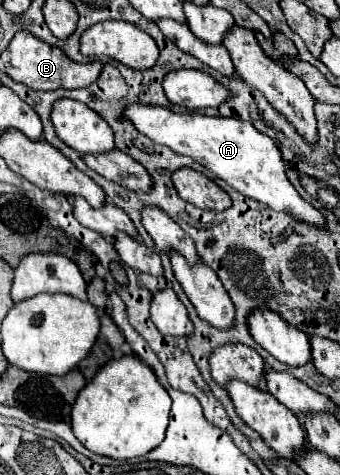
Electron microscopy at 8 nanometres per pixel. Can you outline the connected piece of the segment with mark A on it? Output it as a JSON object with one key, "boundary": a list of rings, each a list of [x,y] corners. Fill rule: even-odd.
{"boundary":[[[129,104],[125,106],[123,116],[153,142],[169,146],[173,152],[197,160],[243,196],[255,198],[273,210],[283,210],[299,220],[305,220],[307,224],[323,226],[323,214],[305,202],[289,182],[277,144],[269,136],[261,134],[251,122],[243,122],[239,118],[213,118],[203,114],[173,112],[153,104]]]}

